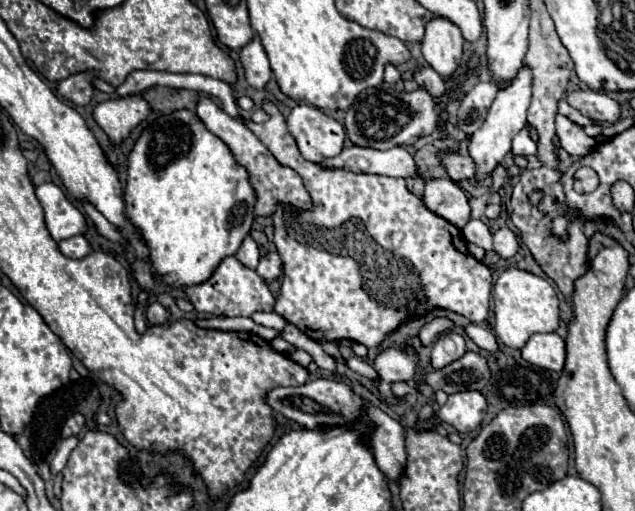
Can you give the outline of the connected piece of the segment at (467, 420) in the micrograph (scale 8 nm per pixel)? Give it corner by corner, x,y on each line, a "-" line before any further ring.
458,392
450,394
446,404
438,410
434,420
426,424
426,428
434,428
434,422
448,422
452,424
458,432
472,432
476,430
486,414
486,398
480,392

